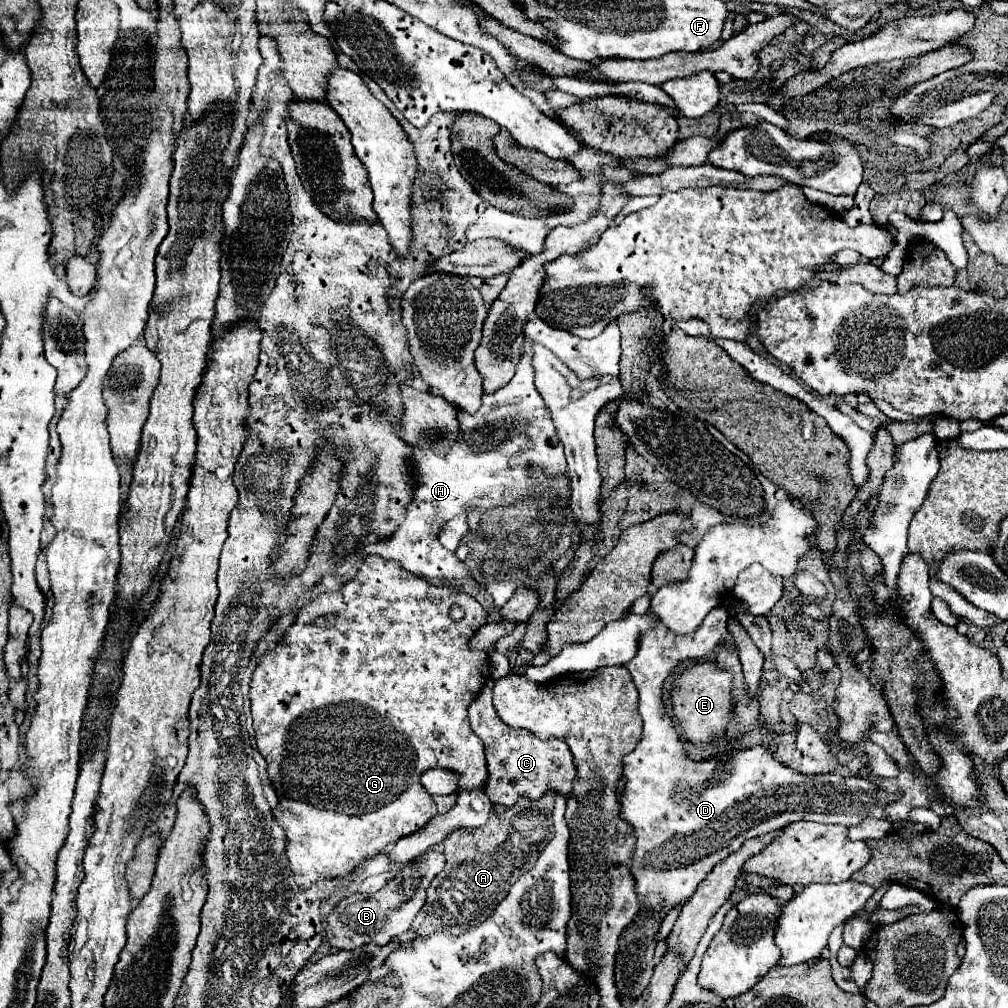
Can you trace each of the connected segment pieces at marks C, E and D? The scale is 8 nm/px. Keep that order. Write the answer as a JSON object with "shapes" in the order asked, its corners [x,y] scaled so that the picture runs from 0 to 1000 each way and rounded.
{"shapes":[[[[485,673],[474,688],[474,692],[464,702],[464,712],[470,728],[480,736],[482,744],[482,760],[484,760],[484,772],[478,780],[480,788],[490,796],[498,800],[510,800],[510,796],[516,790],[524,792],[536,792],[542,784],[552,784],[560,790],[565,790],[567,776],[571,772],[567,746],[565,742],[554,734],[554,732],[534,732],[524,724],[506,722],[498,716],[498,712],[492,708],[488,696],[488,681],[490,676]]],[[[704,657],[685,661],[677,671],[671,673],[667,688],[669,708],[679,722],[679,730],[685,736],[704,736],[714,726],[720,726],[726,714],[726,669]]],[[[712,601],[702,607],[698,617],[688,629],[683,631],[669,631],[659,621],[653,621],[635,633],[633,649],[629,655],[623,657],[623,665],[629,673],[629,679],[635,688],[635,710],[639,712],[639,724],[633,740],[619,750],[619,770],[621,770],[621,784],[615,792],[617,796],[617,812],[621,812],[631,825],[631,845],[627,853],[627,865],[631,871],[631,887],[637,897],[641,895],[643,885],[659,887],[657,905],[663,905],[671,897],[683,893],[690,879],[700,871],[700,867],[720,849],[730,845],[738,833],[756,829],[760,825],[778,821],[792,813],[808,813],[817,817],[853,817],[857,812],[877,812],[877,802],[889,794],[893,788],[881,788],[873,784],[863,774],[855,774],[851,770],[833,770],[833,768],[813,768],[813,770],[800,770],[788,766],[786,762],[778,760],[768,752],[768,746],[762,738],[744,740],[738,744],[722,742],[718,748],[700,752],[700,754],[687,754],[681,744],[679,736],[673,732],[669,724],[667,712],[661,708],[661,700],[657,694],[659,677],[667,671],[669,663],[679,655],[698,653],[708,647],[708,643],[718,637],[722,629],[721,606],[718,601]]]]}

